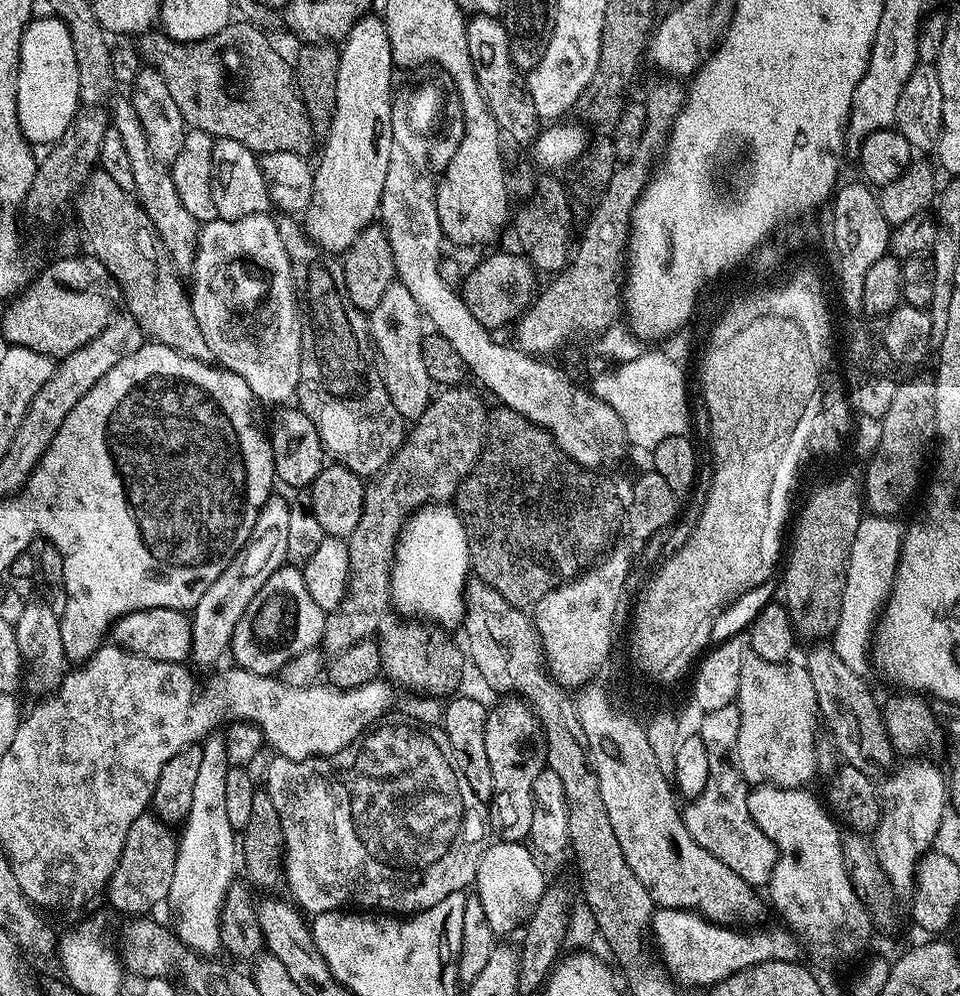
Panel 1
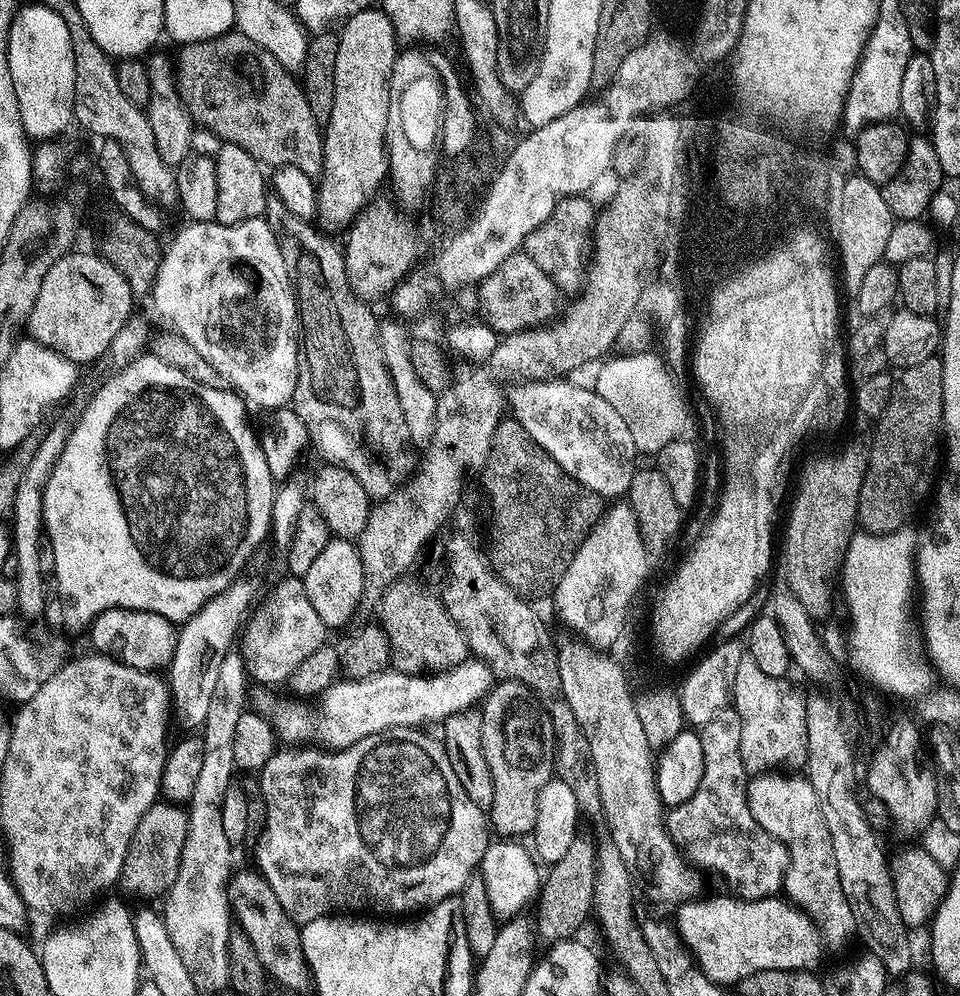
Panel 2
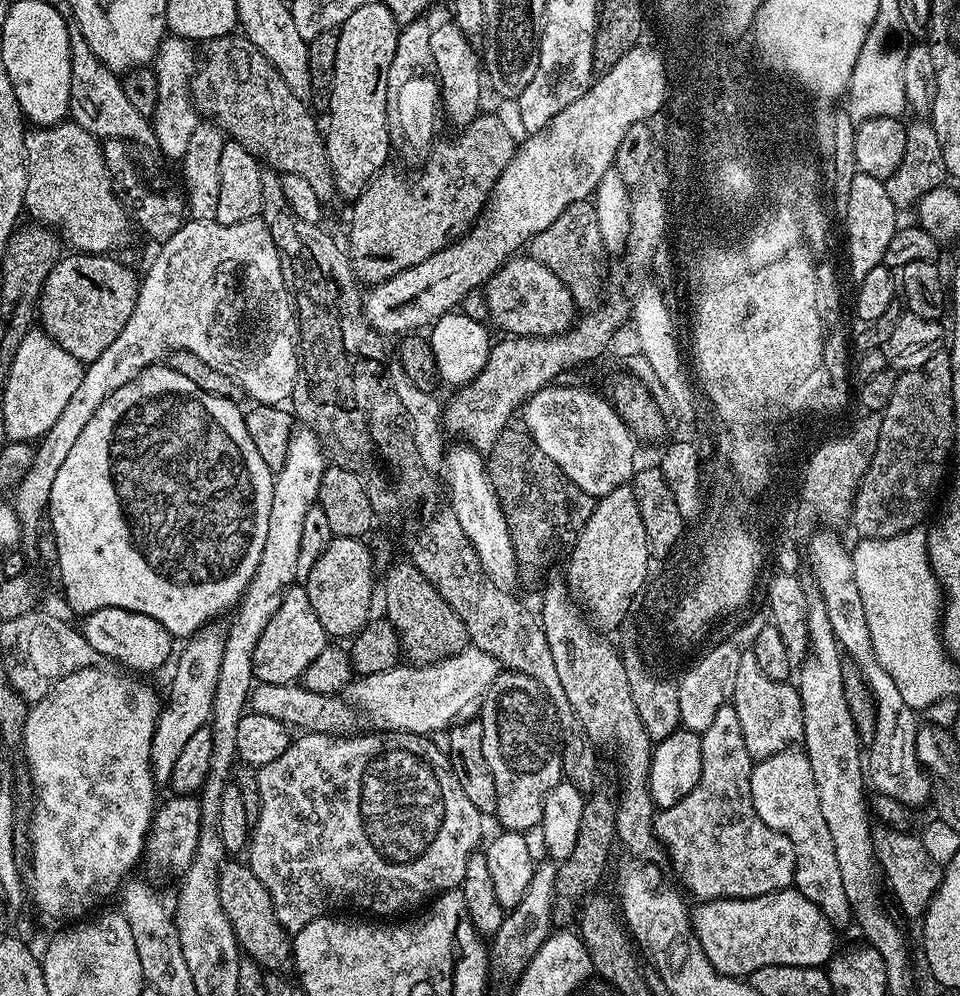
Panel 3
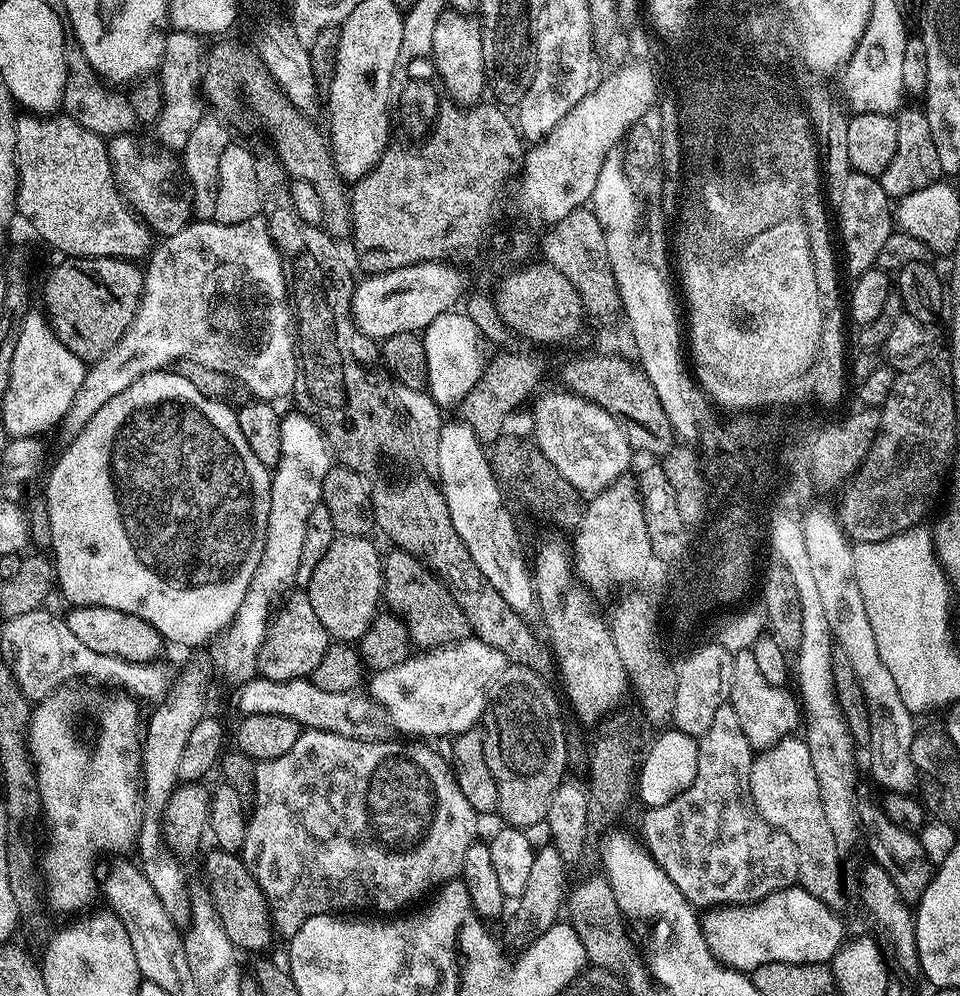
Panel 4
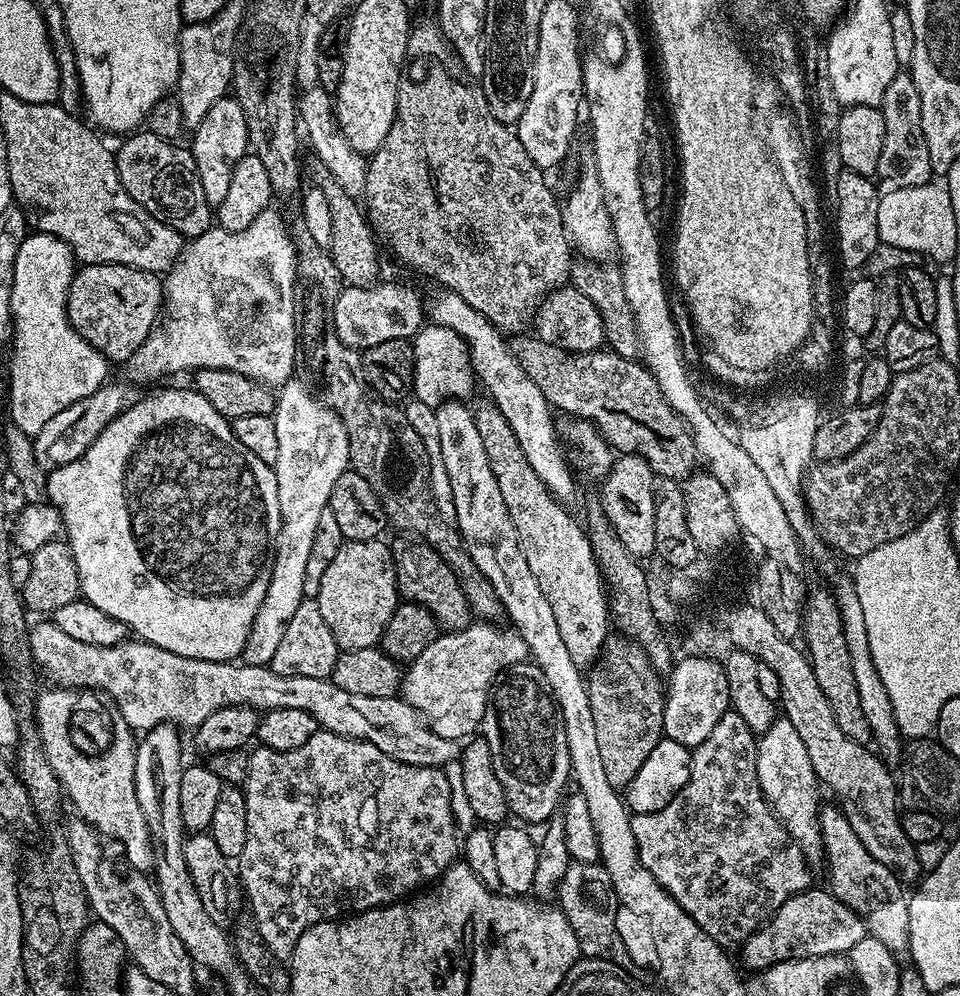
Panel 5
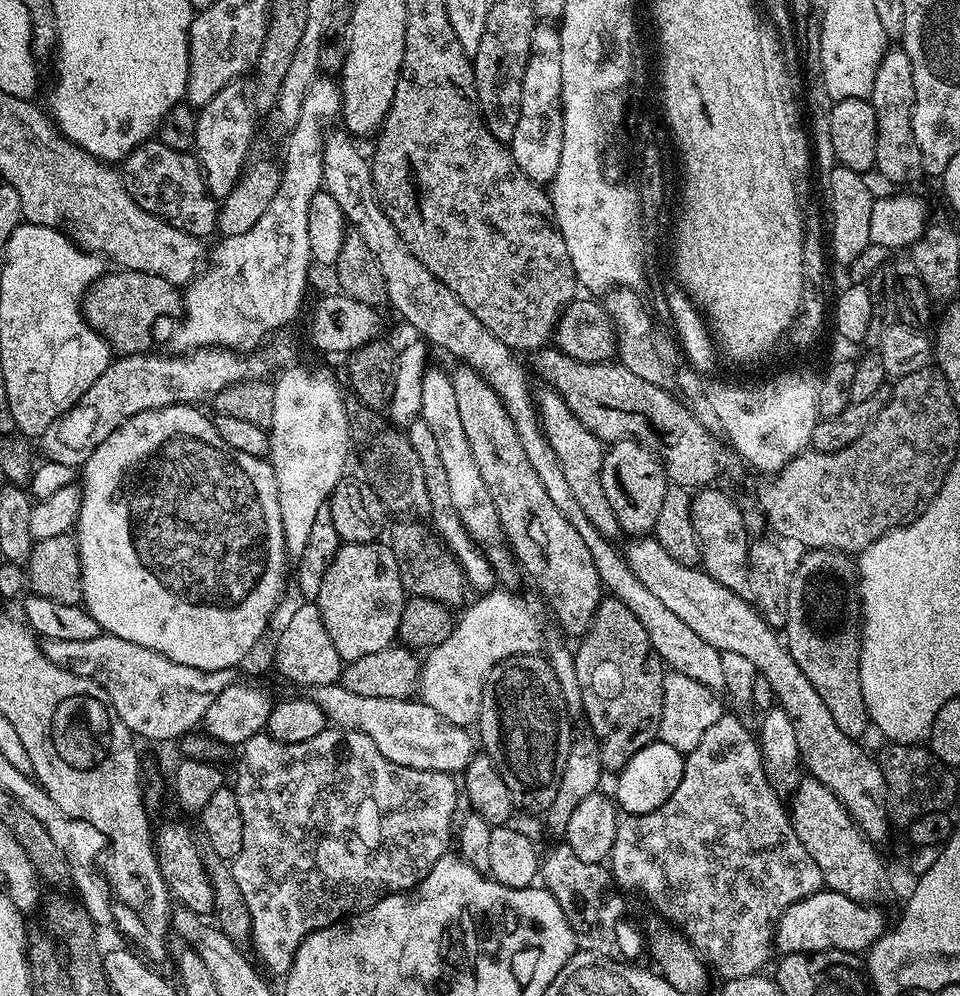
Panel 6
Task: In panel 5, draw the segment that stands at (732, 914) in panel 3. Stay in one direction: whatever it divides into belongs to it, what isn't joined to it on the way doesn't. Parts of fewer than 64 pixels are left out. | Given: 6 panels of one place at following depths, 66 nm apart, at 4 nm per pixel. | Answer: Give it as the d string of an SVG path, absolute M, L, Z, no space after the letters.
M817 886L791 896L777 908L767 922L760 925L747 940L743 941L744 964L748 968L763 970L783 960L797 960L811 956L838 956L846 954L866 935L864 920L843 905L828 890Z

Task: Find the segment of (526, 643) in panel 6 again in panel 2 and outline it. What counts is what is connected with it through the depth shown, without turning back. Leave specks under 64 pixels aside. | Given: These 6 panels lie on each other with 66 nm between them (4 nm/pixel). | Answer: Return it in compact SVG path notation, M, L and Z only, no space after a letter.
M469 658L449 672L411 676L385 670L365 680L340 678L311 702L300 698L275 700L267 687L260 686L251 693L250 704L253 709L267 713L277 737L288 743L285 745L339 750L382 730L439 725L450 718L450 714L479 705L493 684L494 677L488 665L482 660Z

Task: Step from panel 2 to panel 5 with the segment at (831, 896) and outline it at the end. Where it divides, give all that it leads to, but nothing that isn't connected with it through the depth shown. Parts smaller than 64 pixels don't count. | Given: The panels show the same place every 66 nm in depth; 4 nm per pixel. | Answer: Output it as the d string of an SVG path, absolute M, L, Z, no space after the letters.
M778 718L765 732L759 733L756 742L756 781L760 783L764 801L780 819L780 825L798 845L805 860L809 865L819 865L822 849L820 827L817 824L820 801L816 798L816 771L814 766L810 766L810 756L802 746L798 730L794 730L794 725L787 718Z

